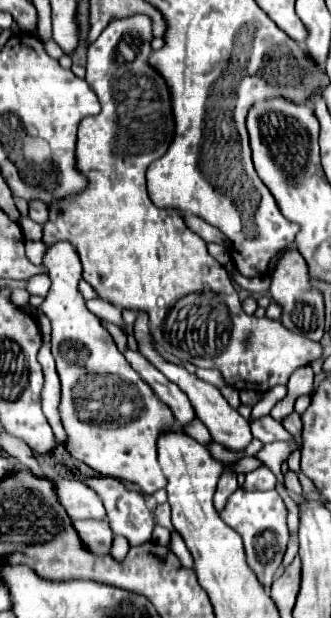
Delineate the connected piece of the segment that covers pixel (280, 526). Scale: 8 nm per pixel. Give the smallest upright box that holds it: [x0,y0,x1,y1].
[221,487,289,587]

